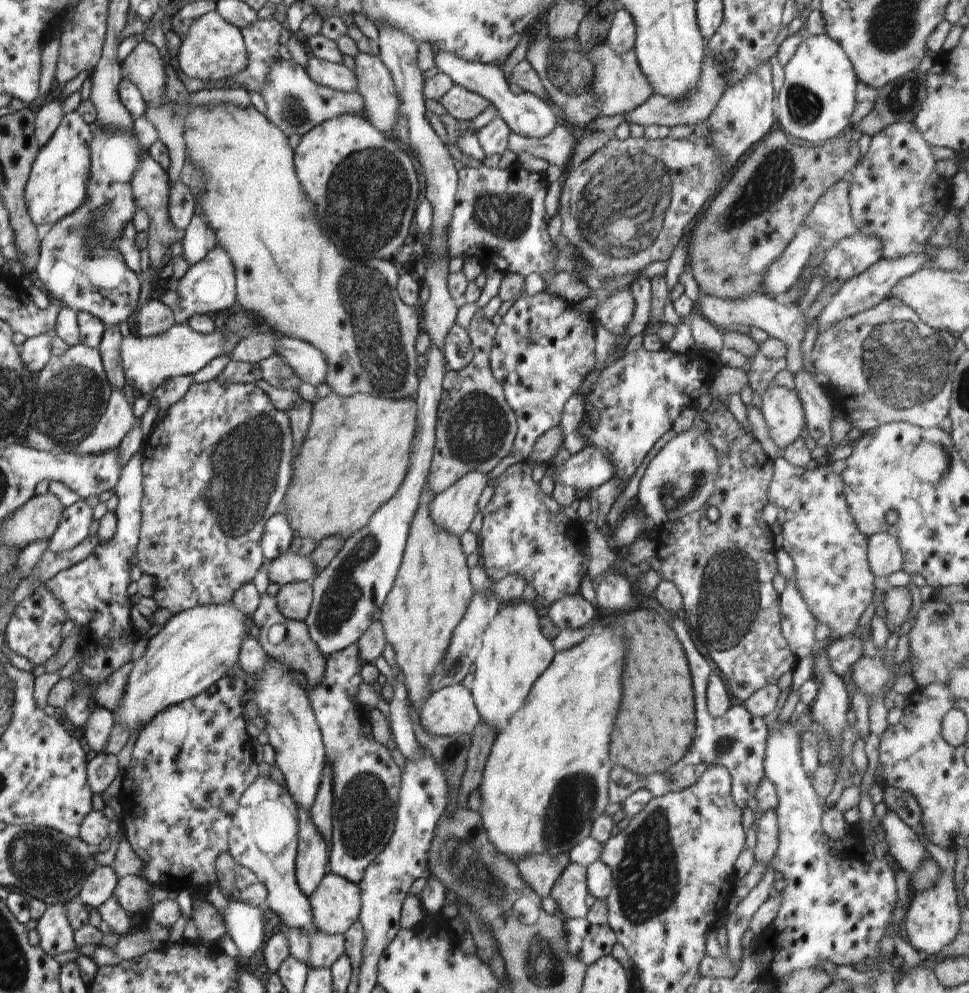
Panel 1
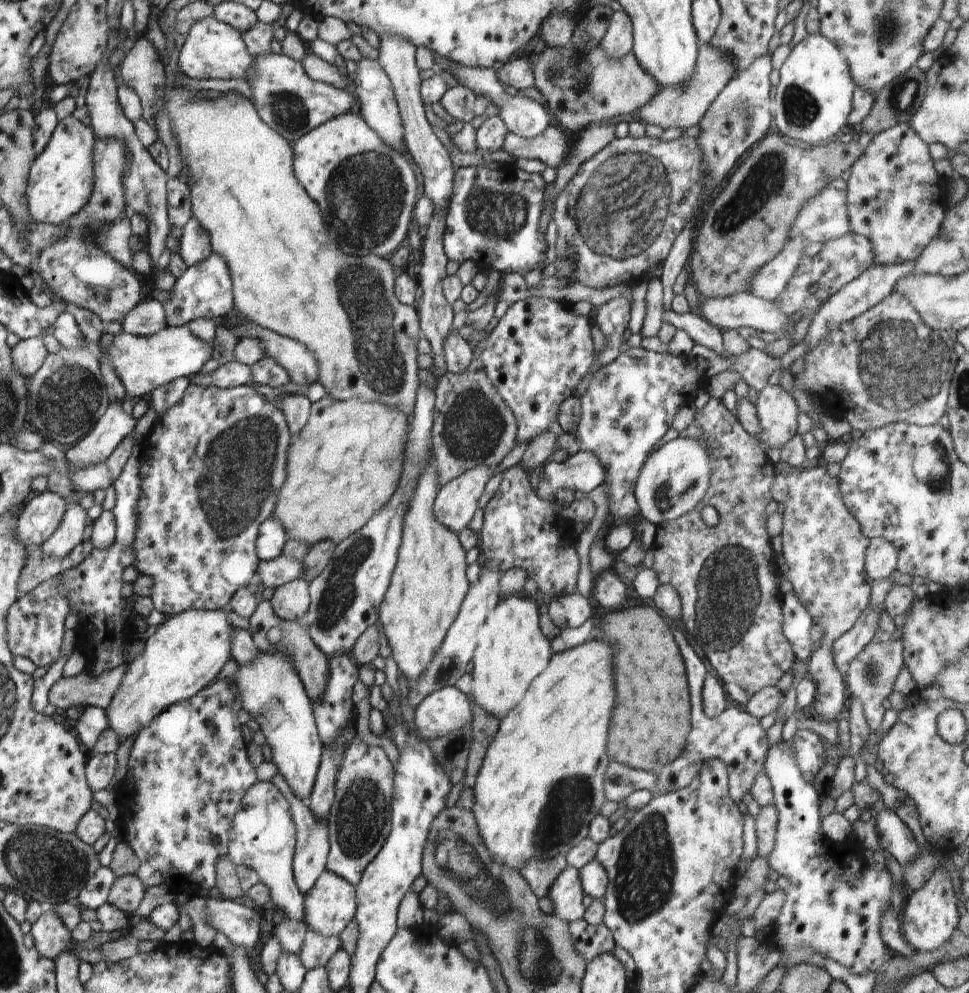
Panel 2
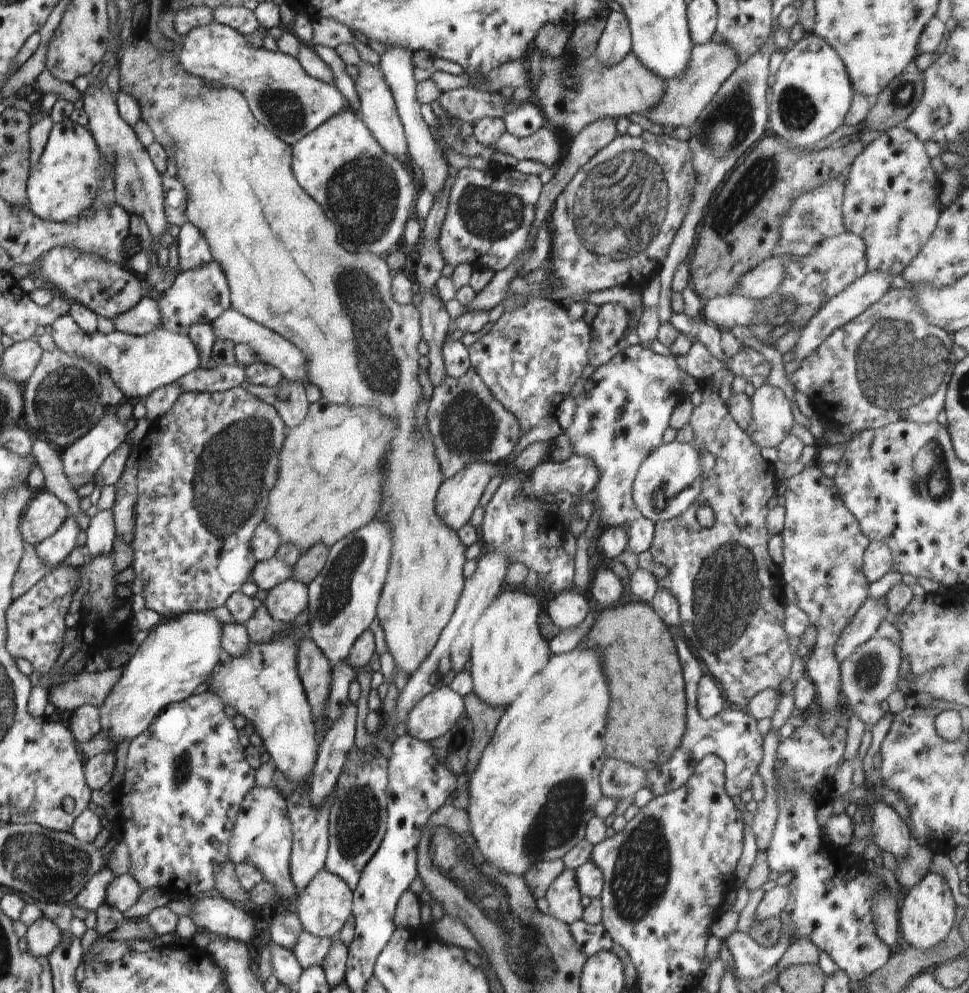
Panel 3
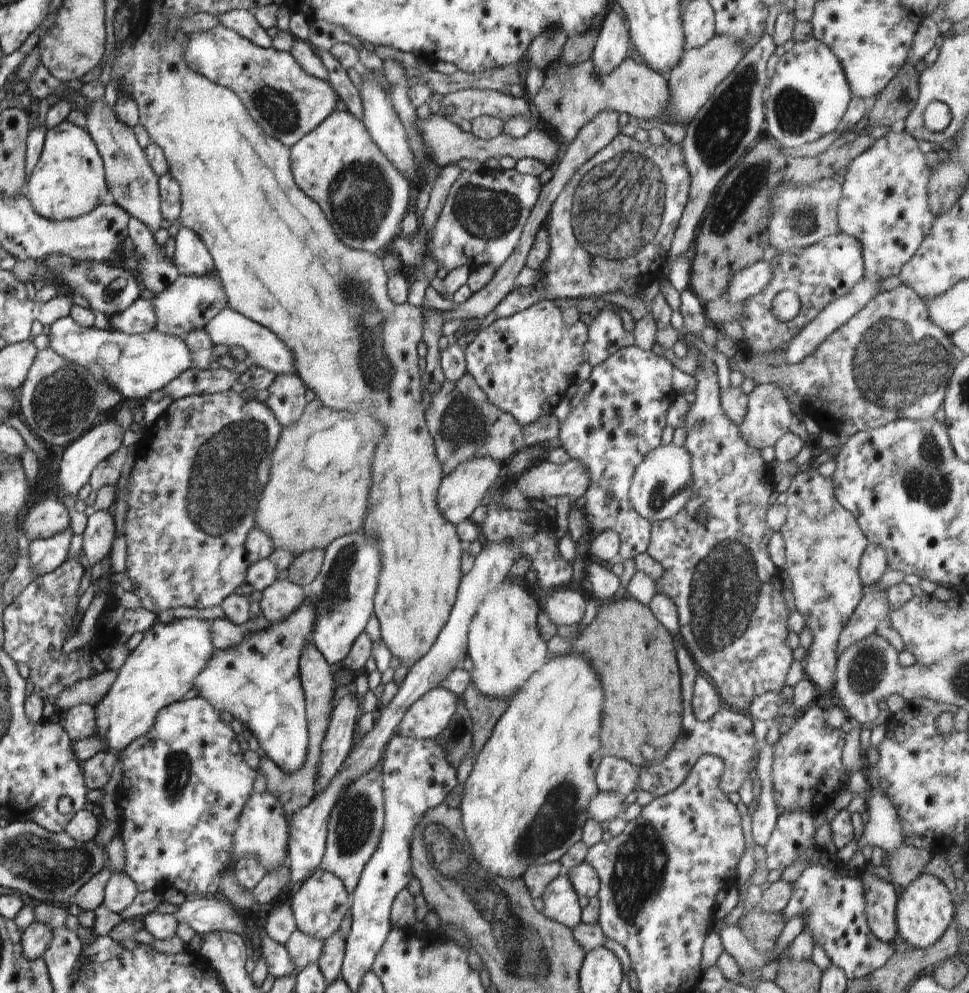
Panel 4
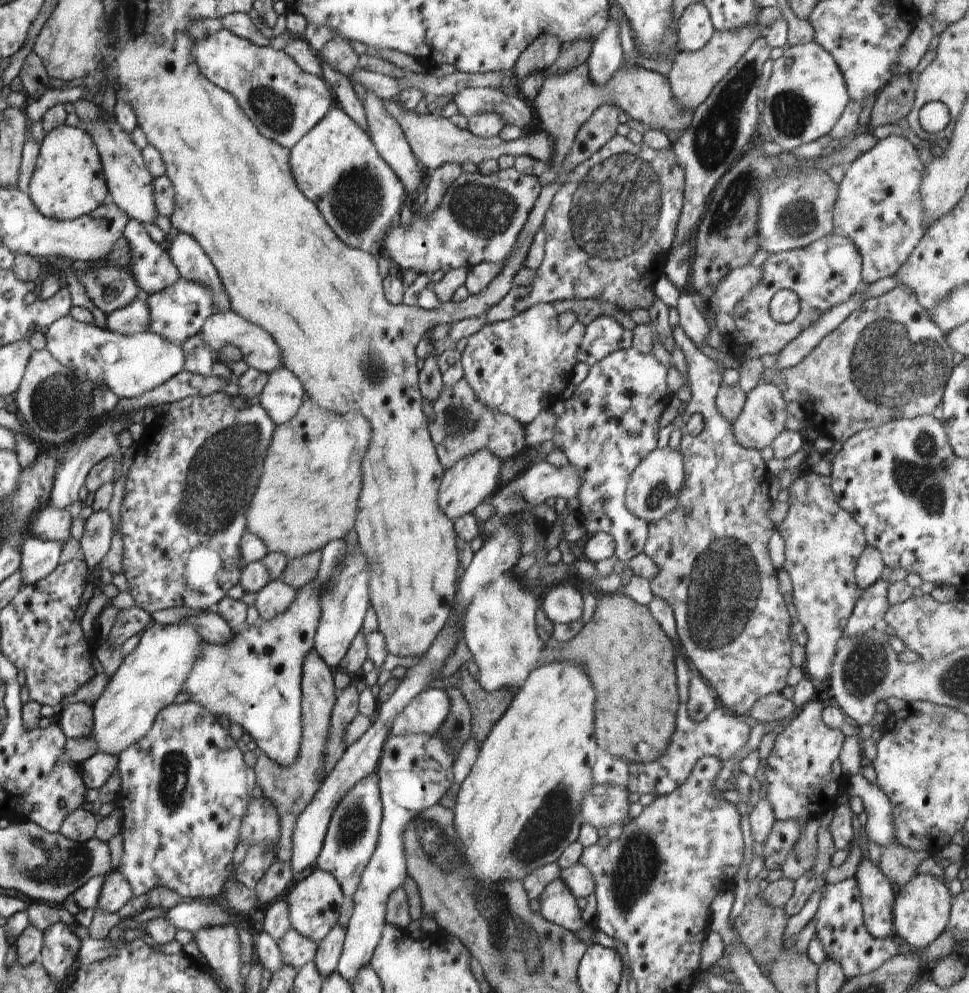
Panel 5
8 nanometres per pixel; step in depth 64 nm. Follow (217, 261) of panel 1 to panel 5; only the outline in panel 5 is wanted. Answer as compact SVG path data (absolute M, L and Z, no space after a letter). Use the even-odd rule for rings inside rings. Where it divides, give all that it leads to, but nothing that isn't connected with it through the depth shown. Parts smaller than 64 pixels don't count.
M182 277L172 286L149 295L146 304L148 304L148 310L150 310L148 332L159 334L166 340L178 344L178 346L182 346L188 338L198 334L202 324L216 312L212 292L206 286L202 286L198 282L184 280Z

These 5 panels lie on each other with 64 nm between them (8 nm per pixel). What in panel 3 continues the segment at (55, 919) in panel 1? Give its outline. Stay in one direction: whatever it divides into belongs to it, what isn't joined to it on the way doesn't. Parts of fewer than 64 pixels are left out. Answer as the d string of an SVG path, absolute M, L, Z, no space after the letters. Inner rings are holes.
M40 916L34 924L27 928L26 936L23 941L23 948L32 956L38 958L48 958L50 952L58 947L62 940L62 931L52 920Z

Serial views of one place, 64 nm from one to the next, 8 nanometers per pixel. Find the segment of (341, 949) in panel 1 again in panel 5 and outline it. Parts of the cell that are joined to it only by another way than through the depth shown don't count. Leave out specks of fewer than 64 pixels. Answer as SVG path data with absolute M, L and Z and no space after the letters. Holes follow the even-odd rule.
M289 927L288 932L276 941L284 964L294 967L297 971L307 962L314 961L318 943L312 942L309 938L304 938L298 934L294 928Z

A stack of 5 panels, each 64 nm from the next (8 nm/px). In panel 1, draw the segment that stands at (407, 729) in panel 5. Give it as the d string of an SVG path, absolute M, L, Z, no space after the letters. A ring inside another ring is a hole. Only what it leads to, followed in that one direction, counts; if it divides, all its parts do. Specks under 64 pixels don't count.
M462 683L431 693L419 713L420 724L428 734L434 736L471 736L481 720L472 692L464 688Z

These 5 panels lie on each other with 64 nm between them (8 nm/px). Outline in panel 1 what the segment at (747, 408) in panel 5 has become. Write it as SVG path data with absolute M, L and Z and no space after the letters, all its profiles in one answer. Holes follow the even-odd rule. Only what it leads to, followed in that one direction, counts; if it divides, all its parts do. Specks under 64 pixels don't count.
M771 384L762 394L760 412L770 428L770 436L782 452L798 440L804 424L804 409L798 393L783 386Z

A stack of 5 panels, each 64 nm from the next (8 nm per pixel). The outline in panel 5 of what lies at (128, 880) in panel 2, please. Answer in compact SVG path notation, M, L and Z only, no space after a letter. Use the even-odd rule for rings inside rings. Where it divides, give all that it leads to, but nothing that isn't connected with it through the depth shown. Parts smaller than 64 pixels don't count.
M112 870L105 876L98 898L98 907L107 913L116 913L133 897L130 883L120 871Z

